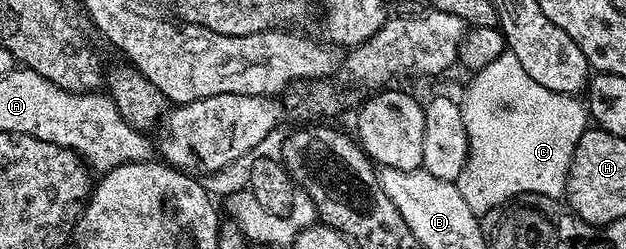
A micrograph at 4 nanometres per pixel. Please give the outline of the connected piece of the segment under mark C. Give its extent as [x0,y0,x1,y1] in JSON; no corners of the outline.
[455,50,587,214]

